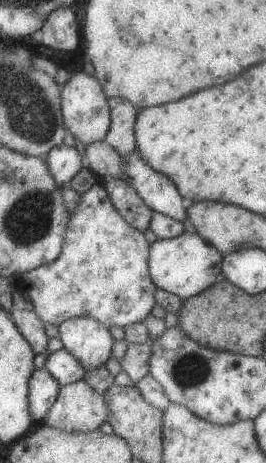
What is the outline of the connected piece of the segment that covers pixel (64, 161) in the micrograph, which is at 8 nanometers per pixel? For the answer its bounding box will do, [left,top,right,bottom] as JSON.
[45,143,84,186]

